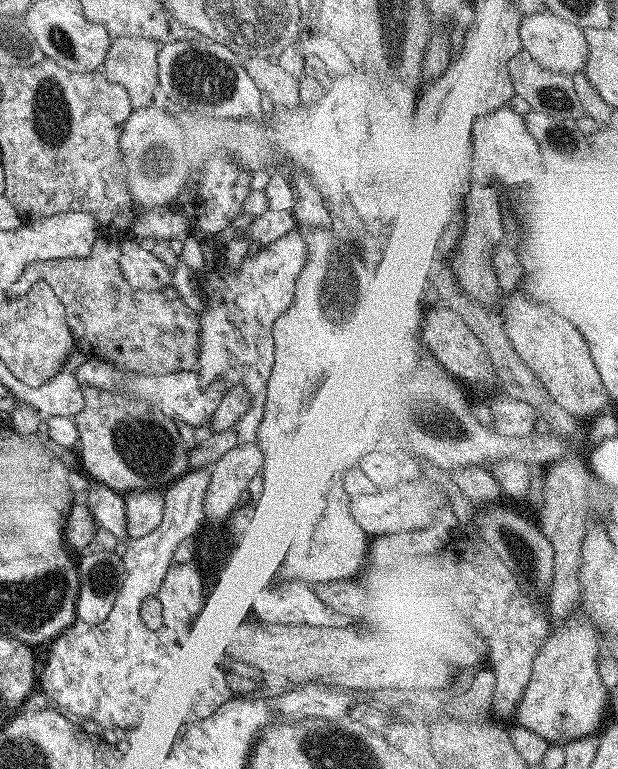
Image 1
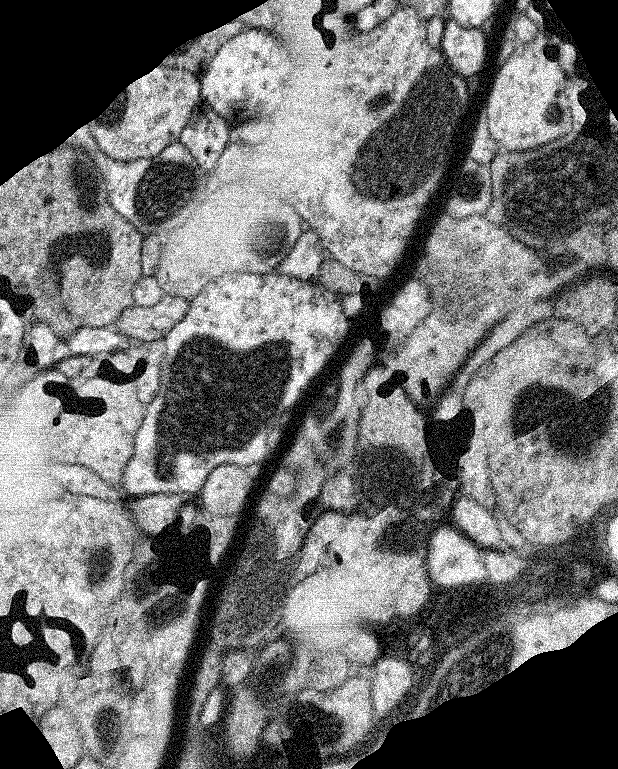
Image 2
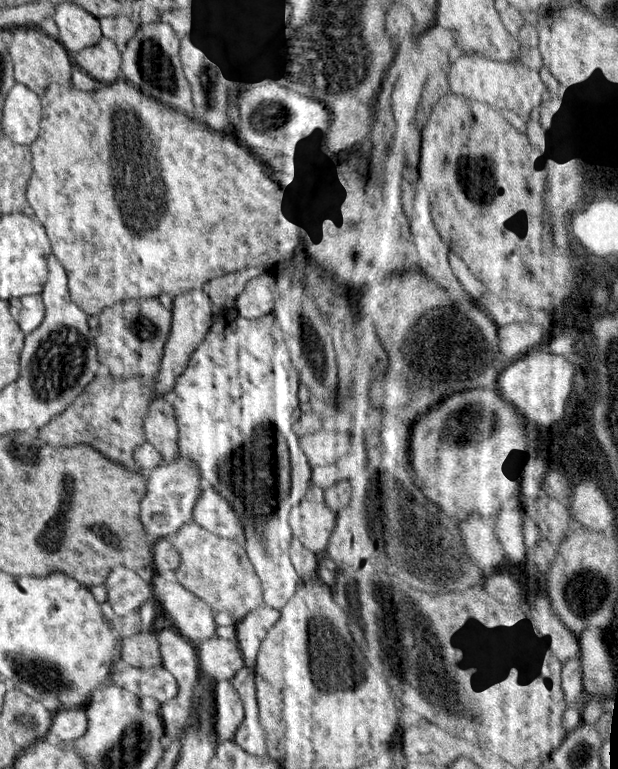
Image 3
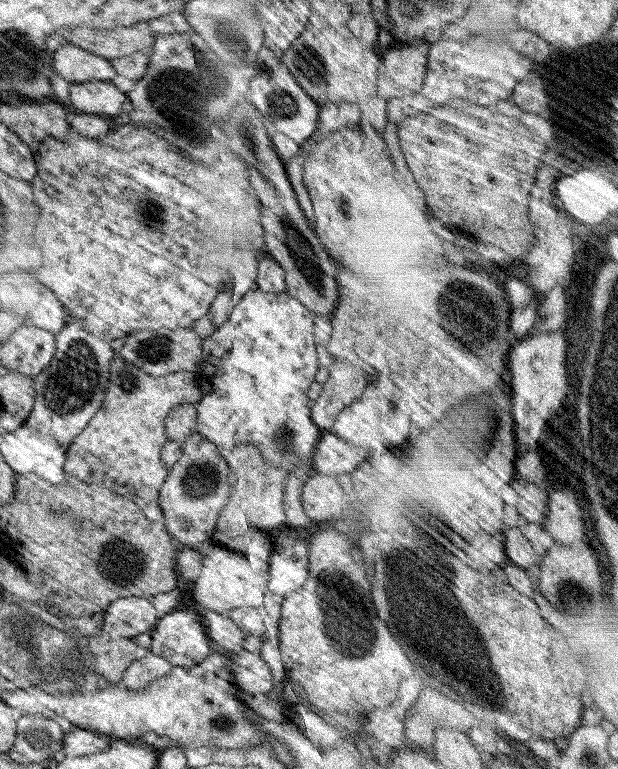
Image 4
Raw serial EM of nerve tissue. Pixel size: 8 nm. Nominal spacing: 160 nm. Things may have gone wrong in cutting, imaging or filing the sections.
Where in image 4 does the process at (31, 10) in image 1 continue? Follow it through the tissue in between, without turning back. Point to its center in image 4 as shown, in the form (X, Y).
(102, 98)

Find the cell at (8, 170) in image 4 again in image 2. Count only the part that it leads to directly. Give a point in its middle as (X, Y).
(383, 7)

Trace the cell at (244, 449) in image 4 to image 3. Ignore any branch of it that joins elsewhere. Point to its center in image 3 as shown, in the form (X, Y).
(212, 512)

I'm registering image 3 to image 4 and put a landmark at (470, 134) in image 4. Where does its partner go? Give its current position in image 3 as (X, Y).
(490, 145)

